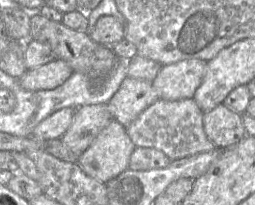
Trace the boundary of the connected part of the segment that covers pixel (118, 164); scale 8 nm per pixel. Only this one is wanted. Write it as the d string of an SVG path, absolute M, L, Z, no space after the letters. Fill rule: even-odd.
M113 119L100 131L77 163L87 175L105 184L129 169L135 148L126 127Z

